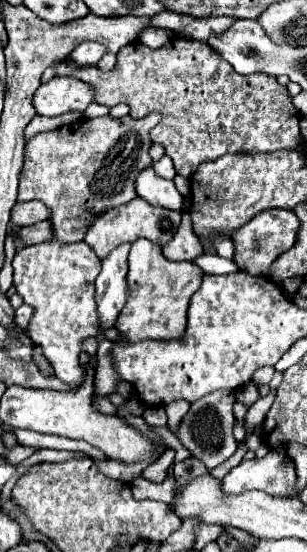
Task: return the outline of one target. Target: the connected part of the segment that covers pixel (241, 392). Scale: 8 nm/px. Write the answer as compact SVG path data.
M248 381L246 385L242 385L242 389L236 389L236 401L244 403L246 407L256 403L258 399L260 399L260 393L258 393L258 387L254 385L254 381Z

